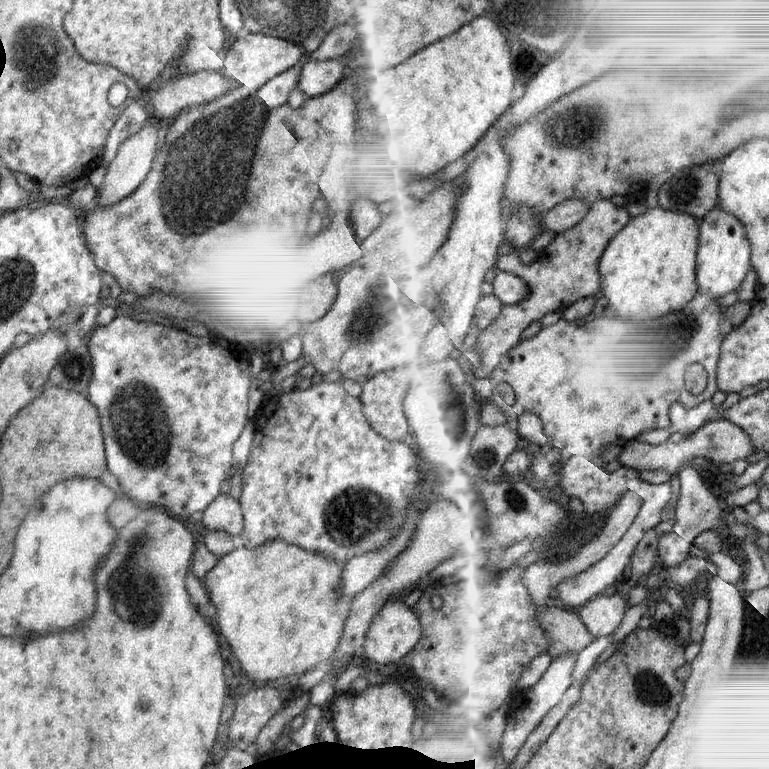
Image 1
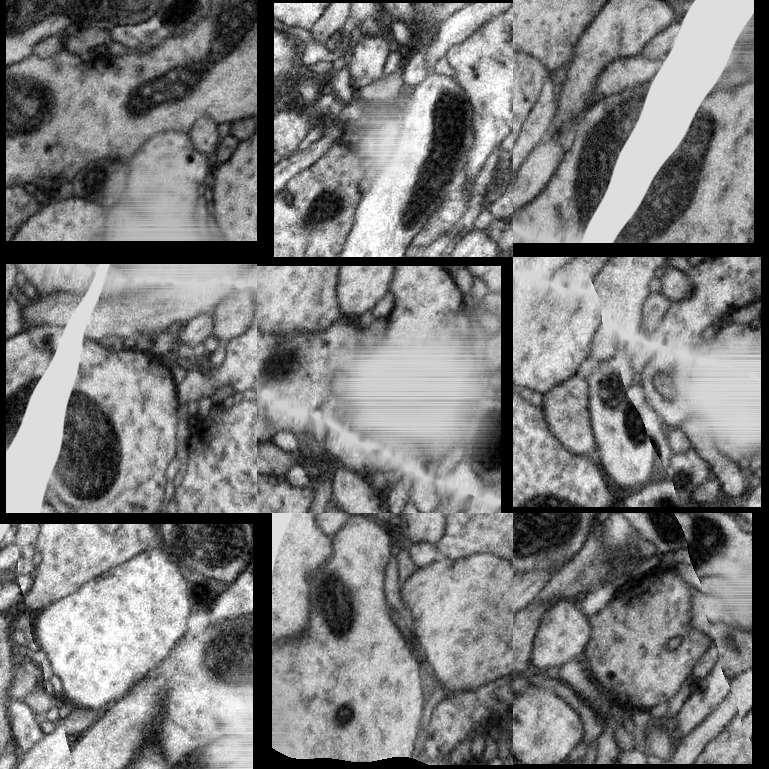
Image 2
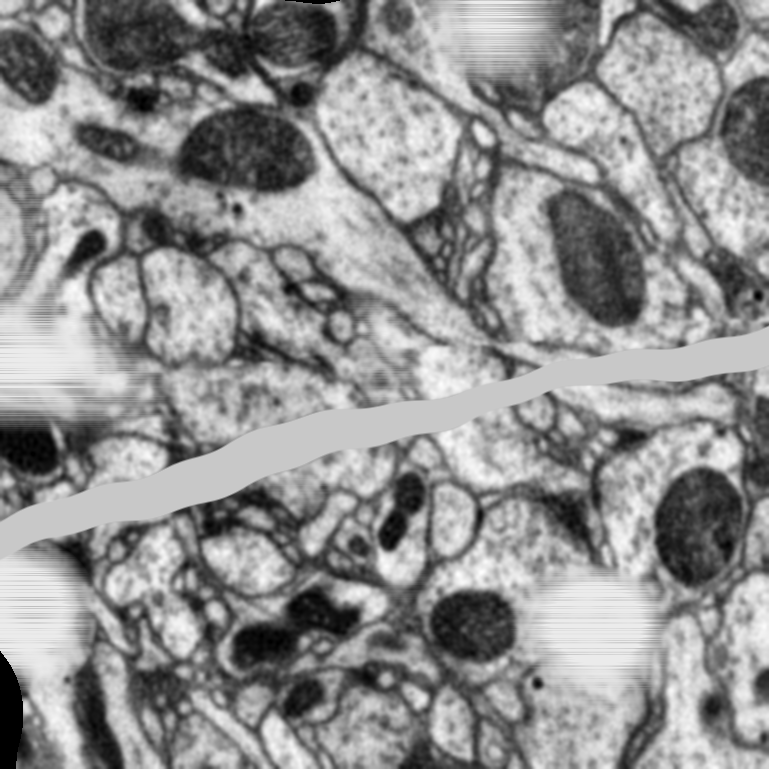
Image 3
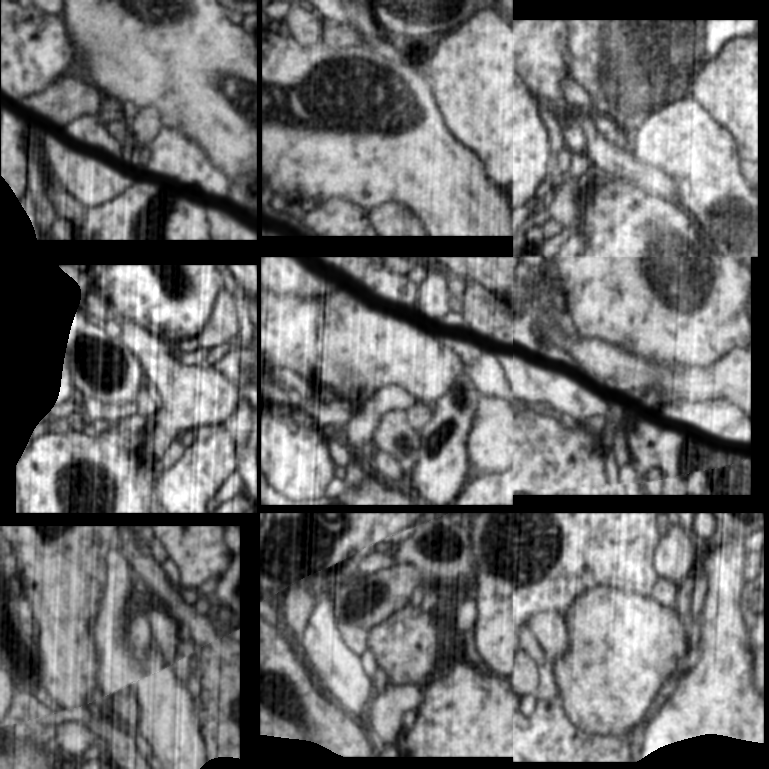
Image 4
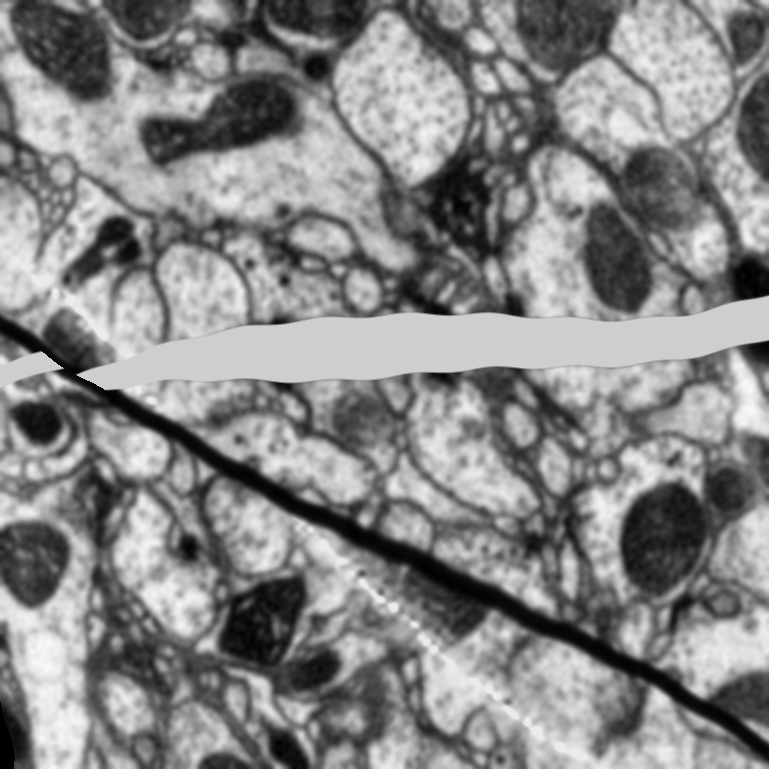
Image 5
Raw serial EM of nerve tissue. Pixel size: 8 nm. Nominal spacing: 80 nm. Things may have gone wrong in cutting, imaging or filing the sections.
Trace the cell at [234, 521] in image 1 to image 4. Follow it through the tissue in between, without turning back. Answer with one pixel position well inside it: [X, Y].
[675, 556]

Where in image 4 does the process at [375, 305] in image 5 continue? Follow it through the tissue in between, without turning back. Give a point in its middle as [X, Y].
[435, 298]

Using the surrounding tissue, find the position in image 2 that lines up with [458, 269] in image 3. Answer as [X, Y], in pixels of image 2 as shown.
[35, 724]

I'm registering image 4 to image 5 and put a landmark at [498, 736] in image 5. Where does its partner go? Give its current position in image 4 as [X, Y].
[543, 685]

